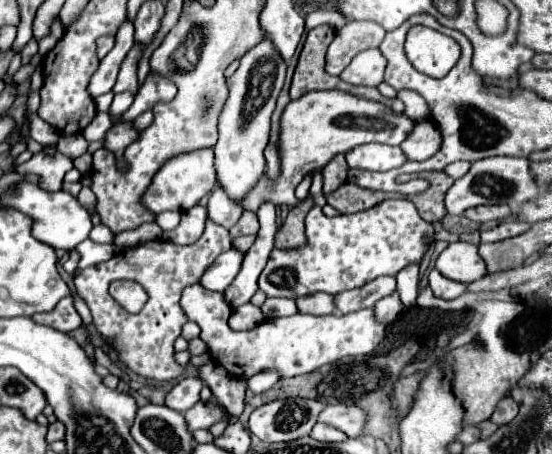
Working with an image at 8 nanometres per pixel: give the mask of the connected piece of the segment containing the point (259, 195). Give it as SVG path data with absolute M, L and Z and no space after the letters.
M322 90L322 92L308 92L300 100L288 102L288 106L282 112L280 118L280 136L278 136L278 148L280 148L280 160L282 160L282 172L276 180L270 180L266 174L254 190L250 190L250 196L246 196L242 202L244 210L256 212L260 204L272 202L274 206L296 206L294 190L302 182L302 178L308 172L314 172L322 166L326 166L338 152L348 152L354 146L368 144L368 142L382 142L390 146L398 146L414 128L414 122L406 118L404 114L392 112L388 106L380 102L370 102L356 98L346 92L336 90Z

